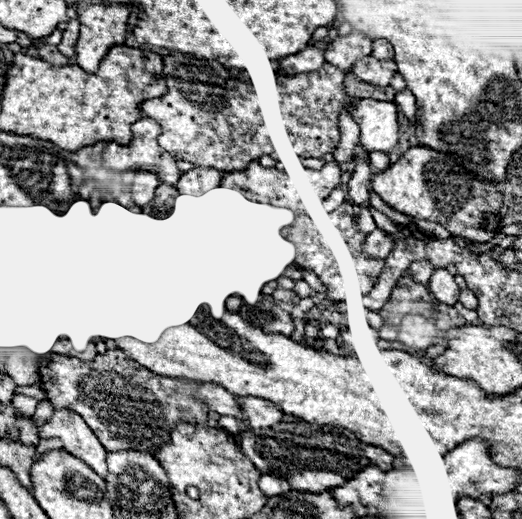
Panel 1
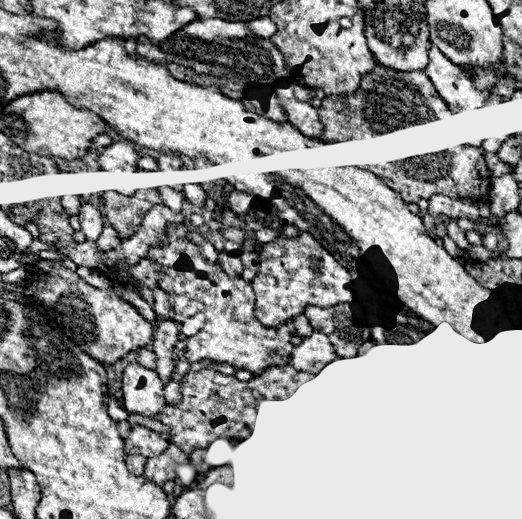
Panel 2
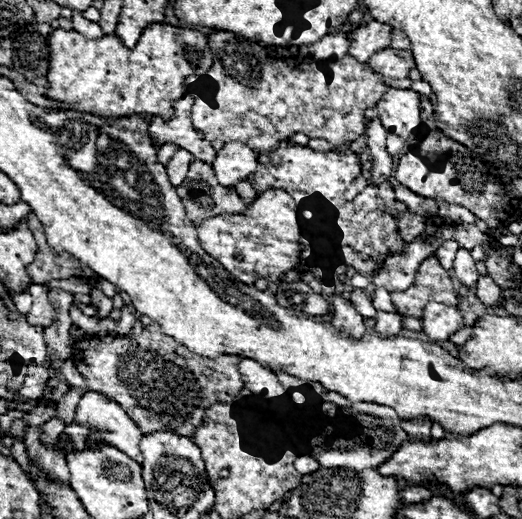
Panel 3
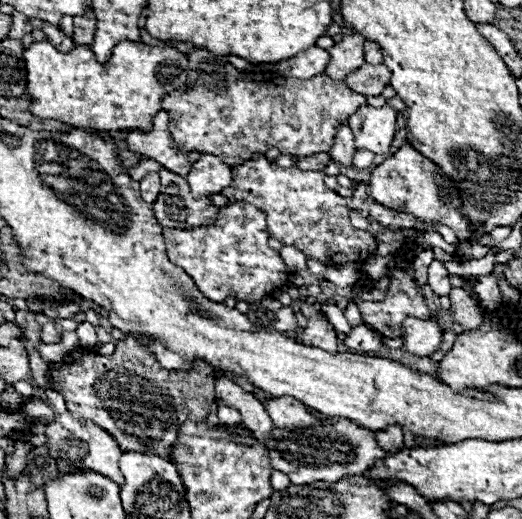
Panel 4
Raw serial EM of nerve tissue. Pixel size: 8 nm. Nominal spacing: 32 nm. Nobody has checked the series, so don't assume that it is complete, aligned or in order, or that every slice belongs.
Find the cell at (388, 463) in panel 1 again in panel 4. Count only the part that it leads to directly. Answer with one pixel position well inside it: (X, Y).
(392, 441)

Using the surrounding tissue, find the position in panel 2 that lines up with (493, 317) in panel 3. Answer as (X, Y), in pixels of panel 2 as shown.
(62, 156)

